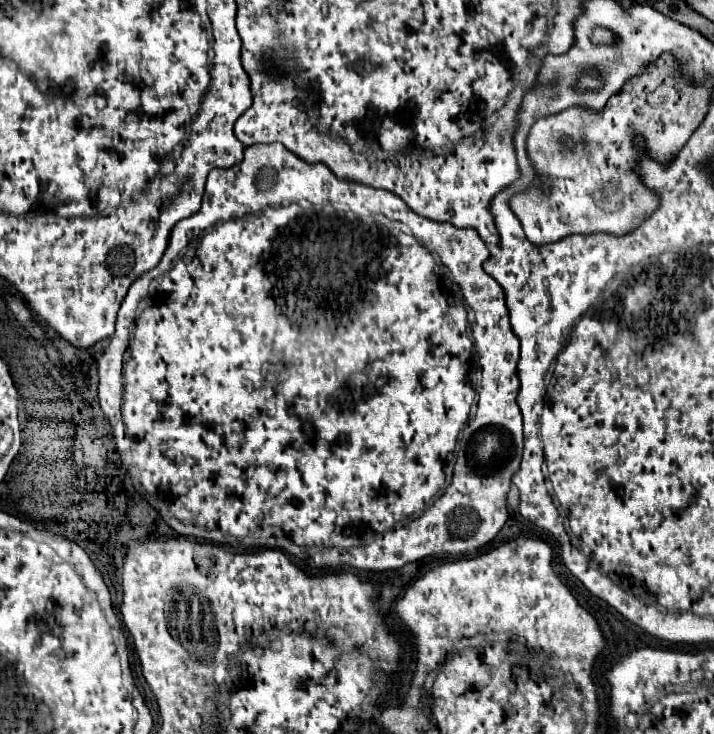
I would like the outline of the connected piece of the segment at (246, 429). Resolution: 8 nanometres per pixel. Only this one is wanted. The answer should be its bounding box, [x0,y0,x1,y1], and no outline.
[99,143,523,571]

